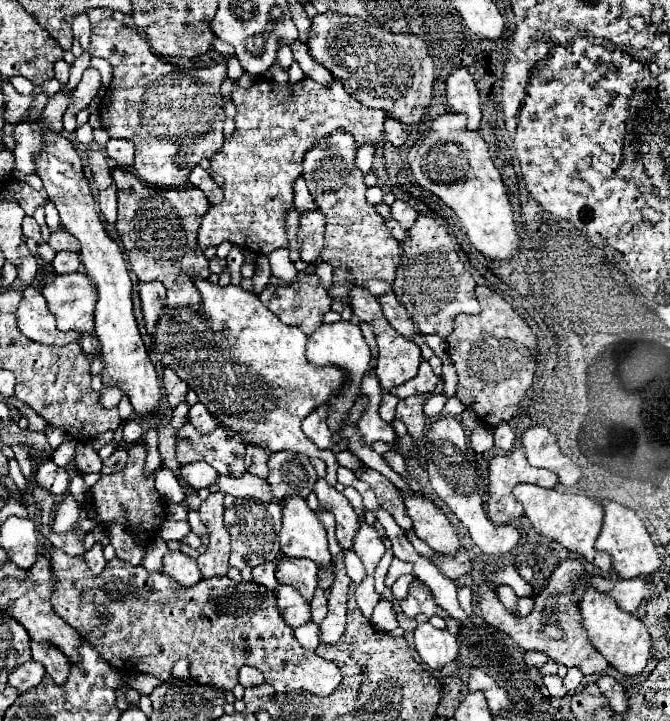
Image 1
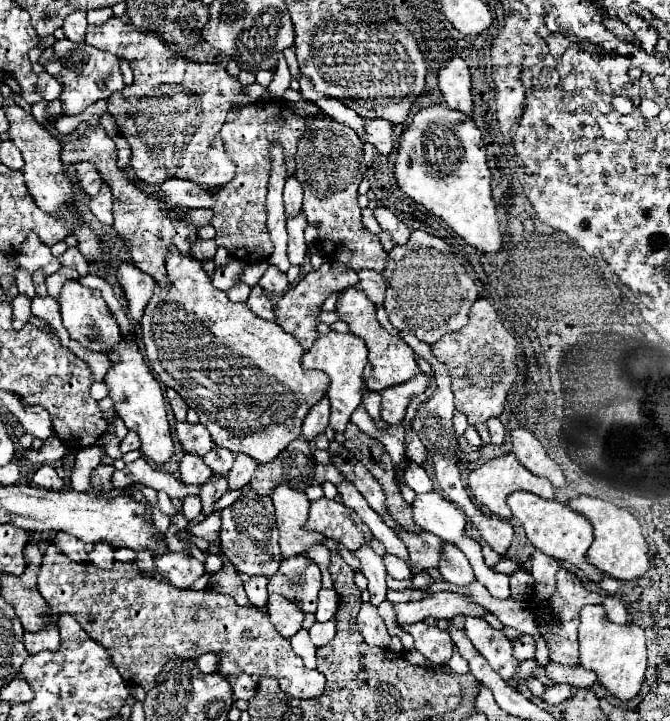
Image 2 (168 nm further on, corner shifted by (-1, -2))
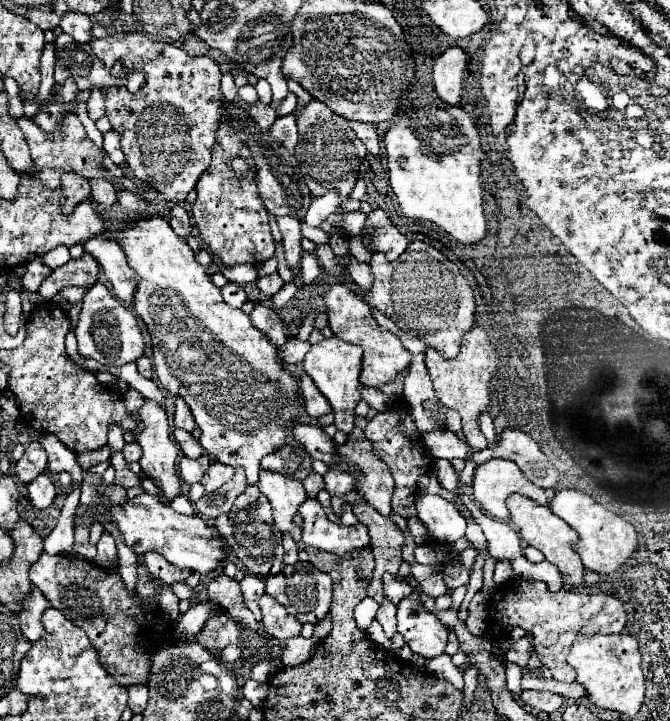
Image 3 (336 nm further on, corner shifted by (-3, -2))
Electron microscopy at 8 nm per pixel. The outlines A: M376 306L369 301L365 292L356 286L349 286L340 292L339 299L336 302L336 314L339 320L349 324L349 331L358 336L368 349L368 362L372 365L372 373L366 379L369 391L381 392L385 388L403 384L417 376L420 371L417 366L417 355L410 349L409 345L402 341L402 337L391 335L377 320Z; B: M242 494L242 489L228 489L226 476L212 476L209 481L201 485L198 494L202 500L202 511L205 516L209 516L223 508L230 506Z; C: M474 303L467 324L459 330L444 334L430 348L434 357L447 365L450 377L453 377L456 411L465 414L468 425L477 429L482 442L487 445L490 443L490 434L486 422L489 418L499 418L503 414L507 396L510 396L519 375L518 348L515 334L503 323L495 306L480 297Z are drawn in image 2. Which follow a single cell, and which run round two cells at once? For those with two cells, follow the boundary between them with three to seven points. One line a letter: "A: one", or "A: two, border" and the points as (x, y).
A: one
B: two, border (228, 489), (212, 505), (212, 513)
C: one

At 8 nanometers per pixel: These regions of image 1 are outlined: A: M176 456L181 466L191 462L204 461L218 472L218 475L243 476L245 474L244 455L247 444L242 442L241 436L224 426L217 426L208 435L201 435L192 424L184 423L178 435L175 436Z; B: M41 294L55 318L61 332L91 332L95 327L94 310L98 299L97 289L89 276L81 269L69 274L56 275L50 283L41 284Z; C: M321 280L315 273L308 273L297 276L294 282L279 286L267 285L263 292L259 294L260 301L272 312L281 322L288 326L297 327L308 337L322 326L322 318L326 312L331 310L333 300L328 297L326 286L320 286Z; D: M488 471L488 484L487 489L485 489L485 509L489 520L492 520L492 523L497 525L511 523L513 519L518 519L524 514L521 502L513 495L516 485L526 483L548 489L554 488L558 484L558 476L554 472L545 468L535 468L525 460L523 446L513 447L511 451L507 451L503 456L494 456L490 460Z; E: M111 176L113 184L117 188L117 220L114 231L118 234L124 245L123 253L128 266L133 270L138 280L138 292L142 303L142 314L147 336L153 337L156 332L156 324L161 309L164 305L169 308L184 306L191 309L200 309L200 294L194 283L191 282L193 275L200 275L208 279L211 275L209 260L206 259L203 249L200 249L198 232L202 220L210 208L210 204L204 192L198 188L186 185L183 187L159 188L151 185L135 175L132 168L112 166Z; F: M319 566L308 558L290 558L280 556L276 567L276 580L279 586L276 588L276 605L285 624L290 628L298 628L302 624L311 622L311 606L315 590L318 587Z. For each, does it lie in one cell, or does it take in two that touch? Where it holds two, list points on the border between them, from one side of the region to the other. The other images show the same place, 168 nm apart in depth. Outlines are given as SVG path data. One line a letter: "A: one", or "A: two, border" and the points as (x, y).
A: one
B: one
C: one
D: one
E: two, border (138, 281), (157, 279), (165, 289), (167, 304)
F: two, border (279, 585), (288, 584), (292, 586), (309, 603)

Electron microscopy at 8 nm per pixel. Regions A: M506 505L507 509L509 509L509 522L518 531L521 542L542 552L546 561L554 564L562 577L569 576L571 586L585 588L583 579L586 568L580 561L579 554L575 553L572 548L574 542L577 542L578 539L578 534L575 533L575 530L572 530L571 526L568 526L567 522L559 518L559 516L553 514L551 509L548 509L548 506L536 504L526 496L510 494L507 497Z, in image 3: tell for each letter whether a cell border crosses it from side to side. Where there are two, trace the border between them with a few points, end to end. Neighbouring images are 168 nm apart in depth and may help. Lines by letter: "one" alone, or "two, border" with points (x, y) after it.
A: one

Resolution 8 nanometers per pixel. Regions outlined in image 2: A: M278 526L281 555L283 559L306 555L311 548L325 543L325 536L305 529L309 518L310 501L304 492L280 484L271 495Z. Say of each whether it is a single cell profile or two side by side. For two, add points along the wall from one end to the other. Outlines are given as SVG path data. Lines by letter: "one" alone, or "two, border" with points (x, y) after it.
A: one

